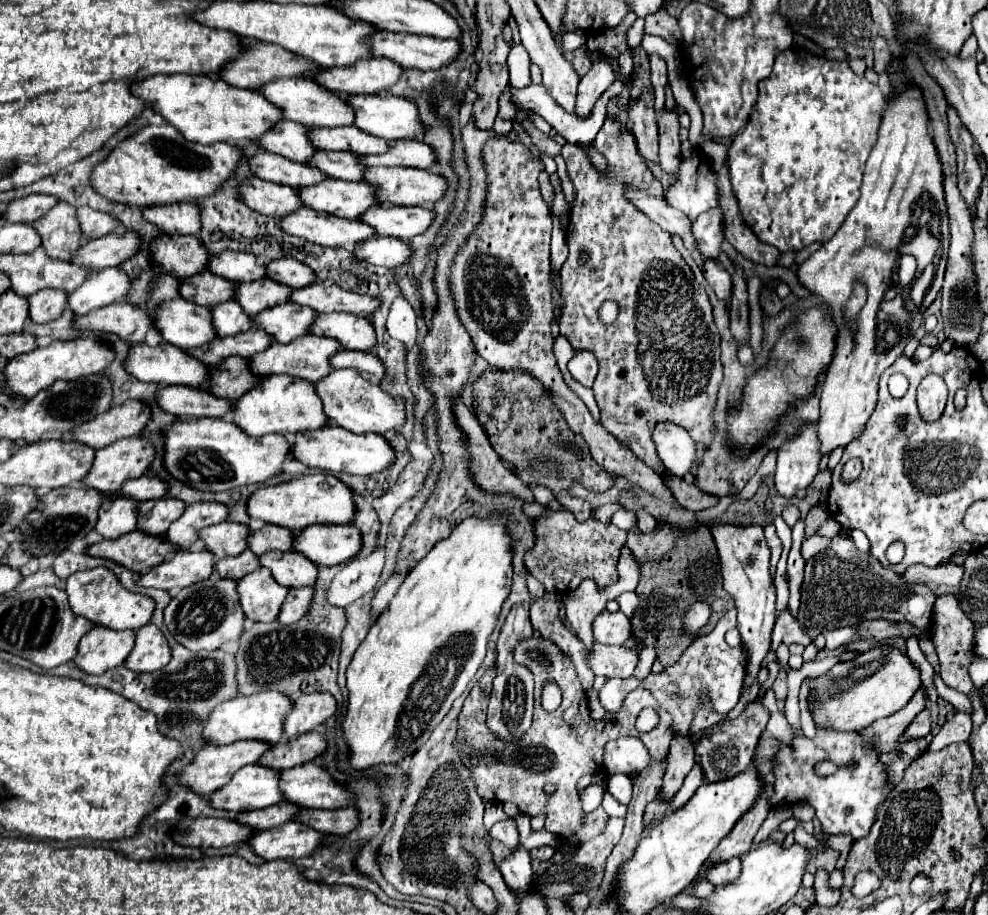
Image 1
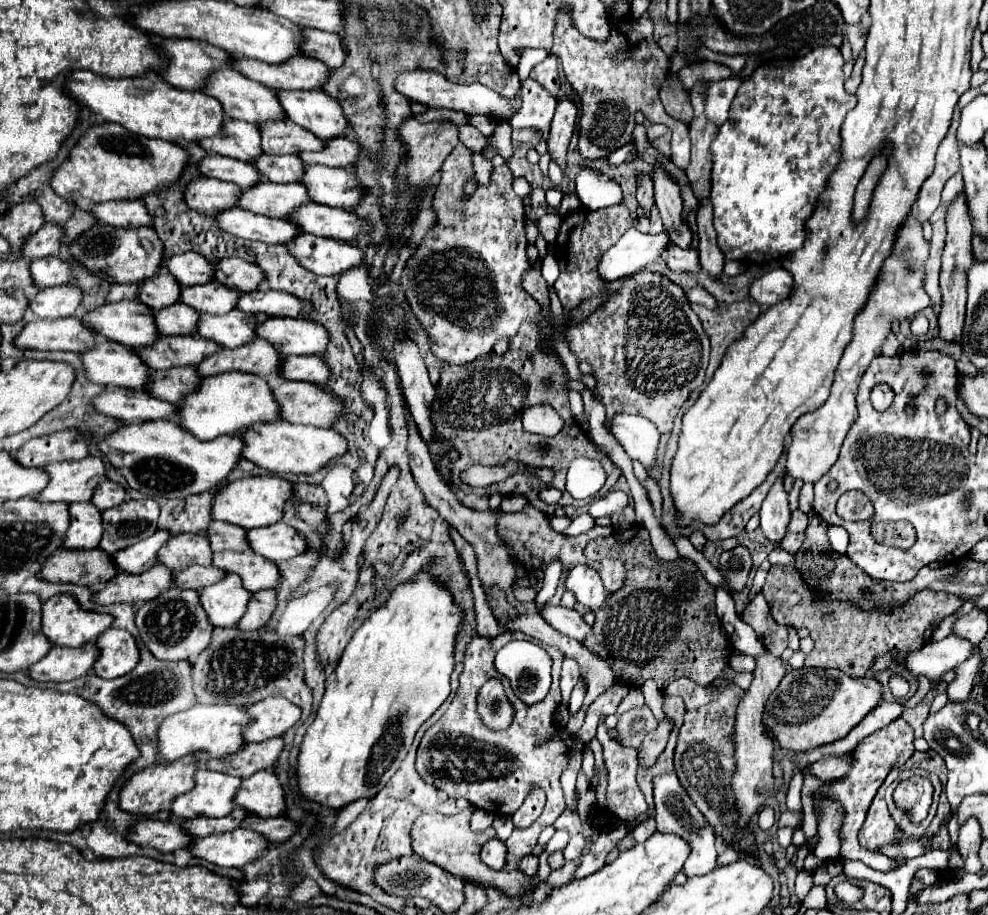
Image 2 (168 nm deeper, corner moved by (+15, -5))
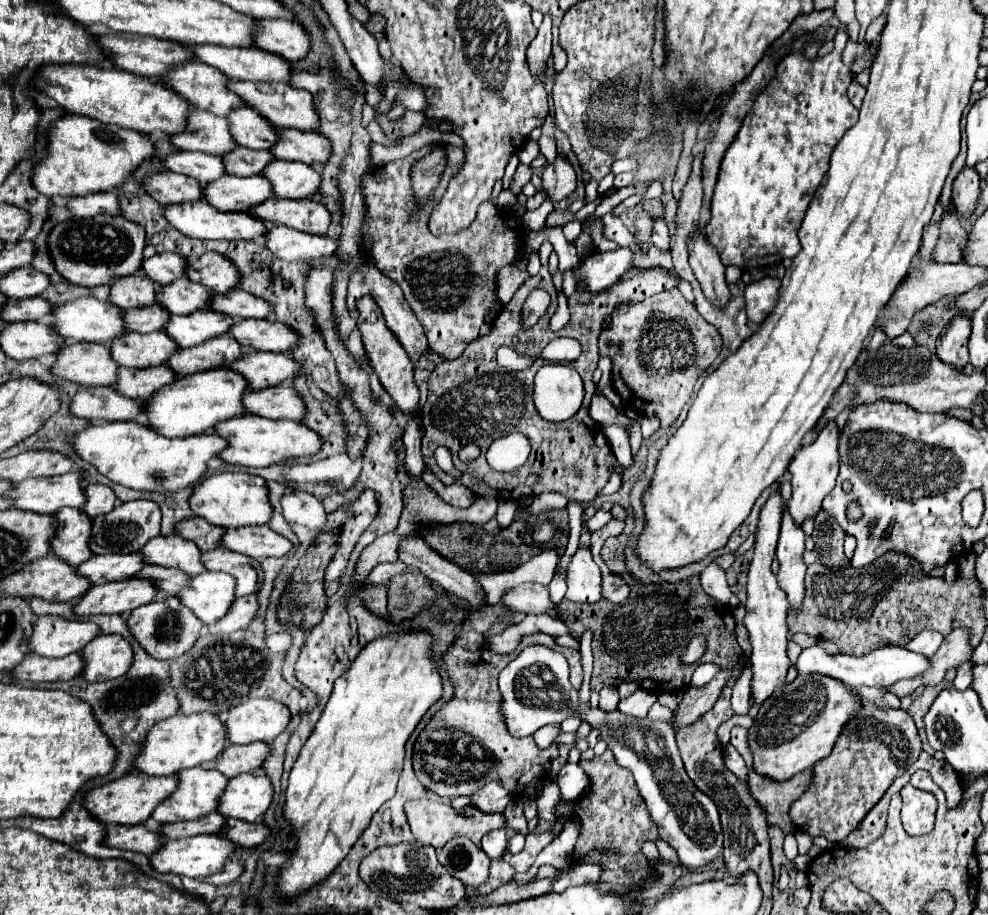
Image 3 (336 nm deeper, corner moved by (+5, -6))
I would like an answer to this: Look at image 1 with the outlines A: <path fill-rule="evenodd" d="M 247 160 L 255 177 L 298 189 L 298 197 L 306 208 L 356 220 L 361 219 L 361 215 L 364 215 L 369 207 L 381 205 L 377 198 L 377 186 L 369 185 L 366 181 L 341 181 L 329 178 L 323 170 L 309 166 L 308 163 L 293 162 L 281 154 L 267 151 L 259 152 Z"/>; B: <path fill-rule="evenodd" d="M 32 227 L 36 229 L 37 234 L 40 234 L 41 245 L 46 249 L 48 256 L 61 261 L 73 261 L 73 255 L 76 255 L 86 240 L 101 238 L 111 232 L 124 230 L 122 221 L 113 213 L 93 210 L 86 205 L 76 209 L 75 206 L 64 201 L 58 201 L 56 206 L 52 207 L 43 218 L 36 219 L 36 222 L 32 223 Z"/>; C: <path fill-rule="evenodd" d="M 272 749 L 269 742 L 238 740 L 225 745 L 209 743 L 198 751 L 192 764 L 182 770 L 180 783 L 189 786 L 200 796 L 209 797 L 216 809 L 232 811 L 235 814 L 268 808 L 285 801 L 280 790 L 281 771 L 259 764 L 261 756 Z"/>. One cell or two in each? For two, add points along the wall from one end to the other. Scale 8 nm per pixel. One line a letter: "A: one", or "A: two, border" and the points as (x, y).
A: two, border (328, 178), (314, 182), (311, 185), (301, 186), (298, 189)
B: two, border (77, 209), (75, 211), (76, 216), (81, 232), (86, 239)
C: two, border (258, 762), (248, 763), (240, 767), (226, 783), (209, 797)

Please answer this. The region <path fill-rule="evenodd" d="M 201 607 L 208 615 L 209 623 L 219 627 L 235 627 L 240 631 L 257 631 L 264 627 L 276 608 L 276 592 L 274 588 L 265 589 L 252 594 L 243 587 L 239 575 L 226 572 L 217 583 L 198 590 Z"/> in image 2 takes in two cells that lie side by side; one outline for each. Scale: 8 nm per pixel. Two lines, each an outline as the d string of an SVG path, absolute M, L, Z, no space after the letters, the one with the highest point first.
M229 572L217 583L203 587L198 592L209 623L219 627L235 627L252 599L252 594L243 587L239 575Z
M274 588L253 592L245 613L237 623L237 629L257 631L263 628L275 610L276 602Z

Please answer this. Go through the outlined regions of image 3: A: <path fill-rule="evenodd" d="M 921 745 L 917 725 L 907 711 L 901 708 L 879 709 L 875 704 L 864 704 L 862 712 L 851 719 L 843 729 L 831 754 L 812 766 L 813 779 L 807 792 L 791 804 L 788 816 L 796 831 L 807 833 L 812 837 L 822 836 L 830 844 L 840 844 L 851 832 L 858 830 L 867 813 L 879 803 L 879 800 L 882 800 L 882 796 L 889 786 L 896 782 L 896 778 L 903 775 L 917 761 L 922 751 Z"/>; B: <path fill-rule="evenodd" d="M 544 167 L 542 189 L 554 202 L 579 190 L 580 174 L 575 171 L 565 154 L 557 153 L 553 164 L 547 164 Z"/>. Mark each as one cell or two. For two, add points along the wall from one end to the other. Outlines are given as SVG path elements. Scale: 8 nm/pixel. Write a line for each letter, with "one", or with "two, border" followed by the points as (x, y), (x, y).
A: one
B: one

